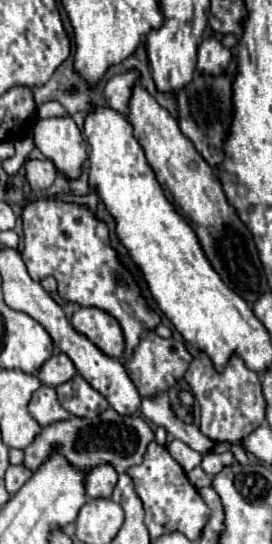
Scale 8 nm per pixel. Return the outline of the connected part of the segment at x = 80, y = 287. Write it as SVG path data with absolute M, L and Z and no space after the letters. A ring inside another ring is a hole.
M36 199L24 207L22 227L24 227L22 259L32 279L42 281L44 277L52 275L58 279L58 295L64 301L72 301L82 307L100 307L118 319L126 339L126 351L124 351L126 371L140 395L146 397L160 391L168 391L184 377L188 365L192 363L192 355L186 351L186 345L180 339L162 339L154 333L154 327L160 323L160 317L146 305L146 299L142 297L140 287L134 281L134 275L118 261L116 251L110 247L108 227L102 221L98 221L86 207L50 199Z

